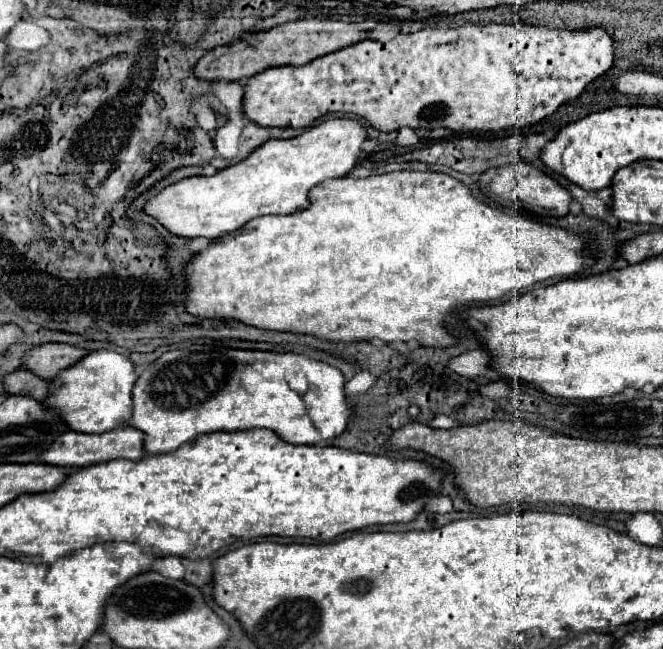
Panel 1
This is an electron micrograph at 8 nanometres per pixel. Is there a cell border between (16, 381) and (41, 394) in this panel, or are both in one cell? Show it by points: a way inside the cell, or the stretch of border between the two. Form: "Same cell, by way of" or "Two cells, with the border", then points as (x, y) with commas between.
Same cell, by way of (29, 387)

